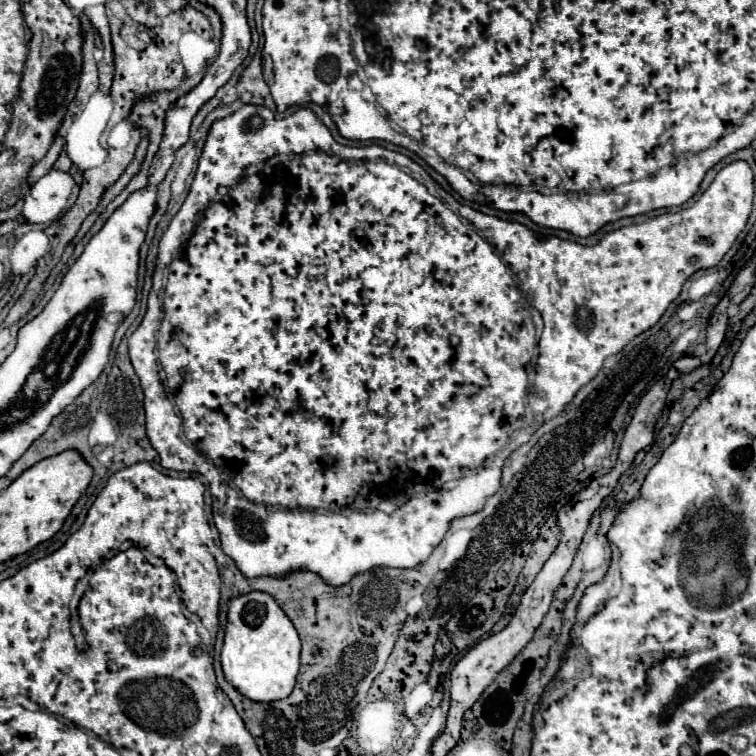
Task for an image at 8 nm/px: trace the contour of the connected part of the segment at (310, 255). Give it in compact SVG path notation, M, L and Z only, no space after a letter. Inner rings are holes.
M244 105L244 107L240 107L240 109L238 109L238 111L236 111L236 113L234 113L234 115L230 115L230 117L224 117L224 119L220 119L220 121L216 121L216 123L214 123L214 125L212 125L212 129L210 129L210 133L208 133L208 139L206 139L206 147L204 147L204 153L202 153L202 157L200 157L200 161L198 161L198 171L196 171L196 175L194 175L194 183L192 183L192 187L190 187L190 193L188 193L188 197L186 197L186 201L184 201L184 205L182 205L182 209L180 209L180 211L178 211L178 213L176 213L176 217L174 217L174 219L172 219L172 223L170 223L170 227L168 227L168 229L166 229L166 231L164 231L164 235L162 235L162 239L160 239L160 247L158 247L158 261L156 261L156 269L154 269L154 285L152 285L152 291L150 291L150 295L148 295L148 309L146 309L146 315L144 315L144 319L142 319L142 323L140 323L140 325L138 325L138 329L136 329L136 331L134 331L134 333L132 333L132 335L130 335L130 339L128 339L128 349L130 349L130 361L132 361L132 367L134 367L134 371L136 371L136 375L138 375L138 379L140 379L140 387L142 387L142 391L144 391L144 411L146 411L146 431L148 431L148 439L150 439L150 443L152 443L152 447L154 447L154 449L156 449L156 453L158 453L158 455L160 455L160 463L162 463L162 467L164 467L164 469L176 469L176 471L186 471L186 473L200 473L200 475L204 475L204 477L220 477L220 473L218 473L218 471L216 471L216 467L220 467L220 469L222 469L222 471L226 471L226 473L228 473L228 477L230 477L230 481L232 481L232 483L234 483L234 485L236 485L236 487L238 487L238 489L240 489L240 491L242 491L242 493L244 493L244 497L246 497L246 499L244 499L244 497L242 497L242 495L238 495L238 493L236 493L236 491L232 491L232 493L230 493L230 489L228 489L228 491L226 491L226 493L214 493L214 495L212 495L212 499L214 499L214 501L224 501L224 509L218 509L218 511L214 511L214 525L216 525L216 529L218 529L218 533L220 533L220 543L222 543L222 551L224 551L224 553L226 553L226 555L228 555L228 557L230 557L230 559L232 559L232 561L234 561L234 563L236 563L236 567L238 567L238 569L240 569L240 571L242 571L242 575L244 575L244 577L246 577L246 579L256 579L256 577L268 577L268 575L270 575L270 577L276 577L276 579L286 579L286 577L290 577L290 575L292 575L292 573L296 573L296 571L312 571L312 573L318 573L318 575L320 575L320 577L322 577L322 579L324 579L324 581L326 581L326 583L328 583L328 585L334 585L334 587L340 587L340 585L346 585L346 583L350 583L350 581L352 581L352 579L354 579L354 577L356 577L356 575L360 575L360 573L366 573L366 571L370 571L370 569L374 569L374 567L396 567L396 569L414 569L414 567L418 567L418 565L420 565L420 563L424 563L424 561L426 561L426 559L428 559L428 557L430 557L430 553L432 553L432 551L434 551L434 549L436 549L436 545L438 545L438 543L440 543L440 541L442 541L442 537L444 537L444 533L446 533L446 531L448 531L448 527L450 527L450 523L452 523L452 521L454 521L454 519L458 519L458 517L464 517L464 515L472 515L472 513L478 513L478 511L482 511L482 507L484 507L484 503L486 503L486 499L488 499L488 497L490 497L490 495L494 495L494 493L496 493L496 491L498 491L498 487L500 487L500 486L501 486L501 475L502 475L502 468L503 468L503 466L504 466L504 463L505 463L505 461L506 461L506 459L507 459L507 458L508 458L508 456L509 456L509 455L510 455L510 454L511 454L511 453L512 453L512 452L514 452L514 451L515 451L515 450L516 450L516 449L517 449L517 448L518 448L518 447L519 447L519 446L521 446L521 445L523 445L523 444L524 444L524 443L526 443L526 442L528 442L528 441L529 441L529 440L530 440L530 439L531 439L531 437L532 437L532 435L533 435L533 434L534 434L534 433L535 433L535 431L536 431L536 430L537 430L537 429L538 429L538 428L539 428L539 427L540 427L540 425L542 425L542 424L543 424L543 423L544 423L544 421L546 421L546 419L552 419L552 417L556 417L556 415L560 415L560 413L562 413L562 411L564 411L564 409L566 409L566 405L568 405L568 403L570 403L570 401L572 401L572 399L574 399L574 395L576 395L576 393L578 393L578 391L580 391L580 387L584 387L584 385L586 385L586 383L590 383L590 381L592 381L592 379L594 379L594 377L596 377L596 373L598 373L598 371L600 371L600 369L602 369L602 365L604 365L604 361L606 361L606 357L610 357L610 355L616 355L616 353L618 353L618 351L622 351L622 349L624 349L624 347L626 347L626 345L628 345L628 343L630 343L630 341L632 341L632 339L634 339L634 337L638 337L638 335L640 335L640 333L644 333L644 331L646 331L646 329L650 329L650 327L654 327L654 325L656 325L656 323L658 323L658 321L660 321L660 317L662 317L662 315L664 315L664 311L666 311L666 307L668 307L668 305L670 305L670 303L672 303L672 301L674 301L674 299L676 299L676 297L678 297L678 293L680 293L680 289L682 289L682 285L684 285L684 281L686 281L686 279L688 279L688 277L690 277L690 275L694 275L694 273L696 273L696 271L700 271L700 269L710 269L710 267L716 267L716 265L718 265L718 261L720 261L720 259L722 259L722 257L724 257L724 255L726 255L726 253L728 253L728 249L730 249L730 247L732 247L732 243L734 243L734 241L736 241L736 237L738 237L738 235L740 235L740 231L742 231L742 229L744 229L744 227L746 227L746 221L748 221L748 215L750 215L750 211L752 211L752 195L754 195L754 175L752 175L752 169L750 169L750 167L748 167L748 163L746 163L746 161L734 161L734 163L732 163L732 165L726 165L726 167L724 167L724 169L722 169L722 171L720 171L720 173L718 173L718 175L716 175L716 177L714 177L714 181L712 181L712 185L710 185L710 187L708 187L708 189L706 189L706 191L704 191L704 193L702 193L702 197L700 197L700 199L698 199L698 201L696 201L696 203L694 203L694 205L692 205L692 207L686 207L686 209L682 209L682 211L678 211L678 213L666 213L666 215L658 215L658 217L652 217L652 219L648 219L648 221L644 221L644 223L636 223L636 225L626 225L626 227L622 227L622 229L618 229L618 231L612 231L612 233L606 233L606 235L604 235L604 237L602 237L602 239L600 239L600 243L596 243L596 245L580 245L580 243L574 243L574 241L566 241L566 239L558 239L558 237L548 237L548 239L538 239L538 237L536 237L536 233L534 233L534 231L530 231L530 229L528 229L528 227L524 227L524 225L520 225L520 223L516 223L516 221L504 221L504 219L498 219L498 217L492 217L492 215L484 215L484 213L480 213L480 211L476 211L476 209L472 209L472 207L468 207L468 205L460 205L460 203L456 203L456 201L454 201L454 199L452 199L452 197L450 197L450 195L448 195L448 193L444 193L444 191L442 191L442 189L440 189L440 195L442 195L442 197L436 197L436 195L432 195L432 193L430 193L430 191L428 191L428 189L426 189L426 185L424 185L424 181L420 181L420 179L416 179L416 177L414 177L414 179L412 179L412 177L410 177L410 175L424 175L424 169L422 169L422 167L420 167L420 165L418 165L418 163L414 163L414 161L412 161L412 159L408 159L408 157L406 157L406 155L402 155L402 153L398 153L398 151L388 151L388 149L384 149L384 147L378 147L378 145L370 145L370 147L348 147L348 145L340 145L340 143L338 143L338 141L334 141L334 137L332 137L332 133L330 133L330 131L328 131L328 127L326 127L326 125L324 125L324 123L322 123L322 121L320 121L320 119L318 119L318 117L316 117L316 115L314 115L314 111L312 111L312 109L308 109L308 107L300 107L300 109L298 109L298 111L294 111L294 113L290 113L290 115L288 115L288 117L284 117L284 119L274 119L274 117L272 117L272 111L270 111L270 109L268 109L268 107L264 107L264 105ZM268 159L286 159L286 161L280 161L280 163L276 163L276 165L272 165L272 163L262 163L262 161L268 161ZM444 201L446 201L446 203L450 203L450 205L452 205L452 207L454 207L454 209L456 209L456 211L458 211L458 213L460 213L460 215L462 215L462 217L464 217L464 219L468 219L468 221L470 221L470 223L472 223L472 225L474 225L474 227L476 227L476 229L478 229L478 231L480 231L480 233L482 233L482 235L484 235L484 237L486 237L486 239L484 239L484 237L480 237L480 235L478 235L478 233L476 233L476 229L474 229L474 227L472 227L472 225L470 225L470 223L466 223L466 221L464 221L464 219L462 219L462 217L460 217L460 215L458 215L458 213L454 213L454 211L450 211L450 209L448 209L448 207L446 207L446 203L444 203ZM492 245L494 245L494 249L496 249L496 251L498 251L498 253L500 253L500 257L502 257L502 259L504 259L504 261L506 261L506 263L508 263L508 265L510 265L510 269L512 269L512 271L514 271L514 273L516 273L516 277L518 277L518 279L520 279L520 287L522 287L522 291L524 291L524 295L526 295L526 297L528 297L528 301L530 301L530 305L532 305L532 307L531 307L531 306L530 306L530 305L529 305L529 304L528 304L528 303L527 303L527 301L526 301L526 299L525 299L525 298L524 298L524 296L523 296L523 294L522 294L522 291L521 291L521 289L520 289L520 287L518 287L518 285L516 285L516 281L514 281L514 277L512 277L512 271L510 271L510 269L508 269L508 267L506 267L506 265L504 265L504 263L502 263L502 259L500 259L500 257L498 257L498 255L496 255L496 253L494 253L494 249L492 249ZM533 307L536 307L536 309L538 309L538 311L540 311L540 313L542 313L542 317L544 317L544 331L542 331L542 332L541 332L541 334L539 334L539 335L538 335L538 333L537 333L537 331L536 331L536 327L535 327L535 326L534 326L534 323L533 323L533 321L532 321L532 318L531 318L531 316L530 316L530 310L531 310L531 309L534 309L534 308L533 308ZM158 353L160 353L160 363L162 363L162 367L164 367L164 373L166 373L166 381L168 381L168 387L170 387L170 393L172 393L172 397L174 397L174 403L176 403L176 407L178 407L178 411L180 411L180 415L176 415L176 407L174 407L174 403L172 403L172 401L170 401L170 399L168 399L168 397L166 397L166 393L164 393L164 387L162 387L162 381L160 381L160 377L158 377L158 369L156 369L156 367L158 367L158 365L156 365L156 363L158 363ZM182 425L184 425L184 435L186 435L186 437L188 437L188 439L190 439L190 441L192 441L192 443L194 443L194 445L196 445L196 447L198 447L198 449L200 449L200 451L202 451L202 453L204 453L204 455L206 455L206 457L208 457L208 459L210 459L210 461L212 461L212 463L214 463L214 465L216 465L216 467L212 467L212 463L208 463L208 459L204 459L204 455L200 455L200 453L198 453L198 451L196 451L196 449L194 449L194 447L190 447L190 445L188 445L188 443L186 443L186 441L184 441L184 437L182 437L182 431L180 431L180 429L182 429ZM256 503L264 503L264 505L270 505L270 507L284 507L284 509L308 509L308 511L264 511L264 507L260 507L260 505L256 505ZM394 503L404 503L404 505L402 505L402 507L400 507L400 509L398 509L398 511L394 511L394 510L395 510L395 509L396 509L396 508L397 508L397 506L396 506L396 504L394 504ZM314 509L326 509L326 511L352 511L352 513L350 513L350 515L342 515L342 513L316 513L316 511L314 511Z

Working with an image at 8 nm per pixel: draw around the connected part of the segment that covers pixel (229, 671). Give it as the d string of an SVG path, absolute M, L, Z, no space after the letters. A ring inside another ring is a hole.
M254 591L230 601L220 663L226 681L254 703L280 701L292 693L300 667L300 637L272 595Z

